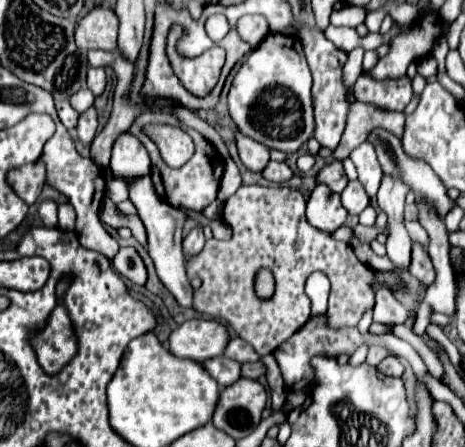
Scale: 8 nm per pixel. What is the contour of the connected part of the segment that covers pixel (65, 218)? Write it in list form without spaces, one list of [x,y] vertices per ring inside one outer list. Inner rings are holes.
[[[69,202],[58,206],[58,227],[61,230],[73,231],[75,228],[75,220],[75,211]]]

